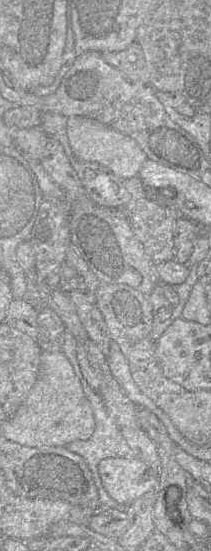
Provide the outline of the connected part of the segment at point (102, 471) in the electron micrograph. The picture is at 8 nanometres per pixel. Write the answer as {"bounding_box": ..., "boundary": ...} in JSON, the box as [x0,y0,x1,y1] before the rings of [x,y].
{"bounding_box":[97,458,158,505],"boundary":[[[106,458],[98,464],[97,471],[104,490],[121,505],[130,505],[158,486],[158,478],[136,458]]]}

